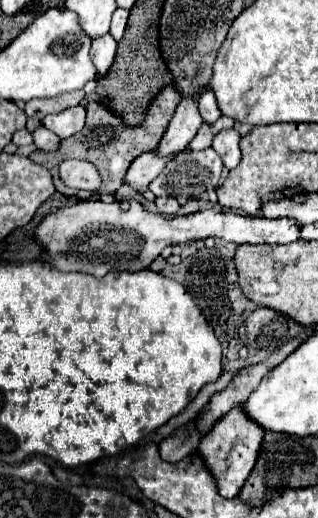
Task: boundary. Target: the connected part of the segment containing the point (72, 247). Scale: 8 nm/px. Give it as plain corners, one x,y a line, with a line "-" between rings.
82,200
72,206
62,206
56,212
46,214
40,224
34,230
34,240
46,250
46,260
60,270
60,272
86,272
96,278
106,276
112,270
126,270
126,272
136,272
148,268
166,246
174,244
186,244
192,240
206,240
206,238
220,238
226,242
234,244
292,244
300,238
300,226
292,222
292,218
280,218
280,220
266,220
266,218
252,218
252,216
242,216
236,212
216,212
216,210
200,210
188,216
176,216
176,218
164,218
160,214
152,214
142,208
136,200
130,204
122,202
112,202
106,204
102,200

